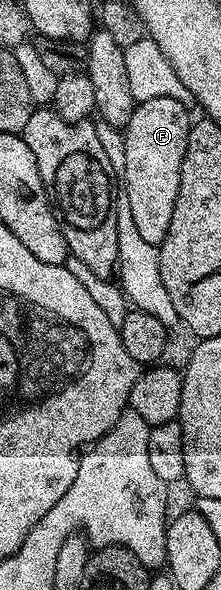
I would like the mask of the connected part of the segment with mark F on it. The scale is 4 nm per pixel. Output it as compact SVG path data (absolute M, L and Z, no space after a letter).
M159 97L137 103L132 110L130 120L123 127L126 150L126 166L122 175L122 192L129 201L131 220L142 240L159 247L169 231L174 204L177 203L178 188L181 186L181 166L185 158L186 144L189 140L192 116L187 103L173 100L170 97Z

